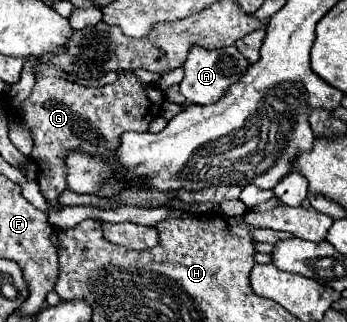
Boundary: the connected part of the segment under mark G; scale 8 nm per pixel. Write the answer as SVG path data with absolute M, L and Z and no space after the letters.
M117 72L117 78L119 80L115 80L113 84L95 86L95 88L77 84L73 80L57 78L57 76L41 78L35 82L33 92L27 98L27 102L17 110L17 114L21 116L21 120L27 124L27 128L33 134L35 146L31 152L31 160L41 168L41 176L37 178L37 182L41 186L41 194L51 204L49 212L57 212L63 208L59 204L59 194L63 190L67 190L67 180L65 180L65 176L67 176L67 168L65 168L67 152L81 150L89 156L101 156L105 162L111 162L115 158L115 150L119 148L119 138L123 132L127 132L127 130L147 132L151 120L161 114L161 92L155 90L153 84L139 82L133 72Z

